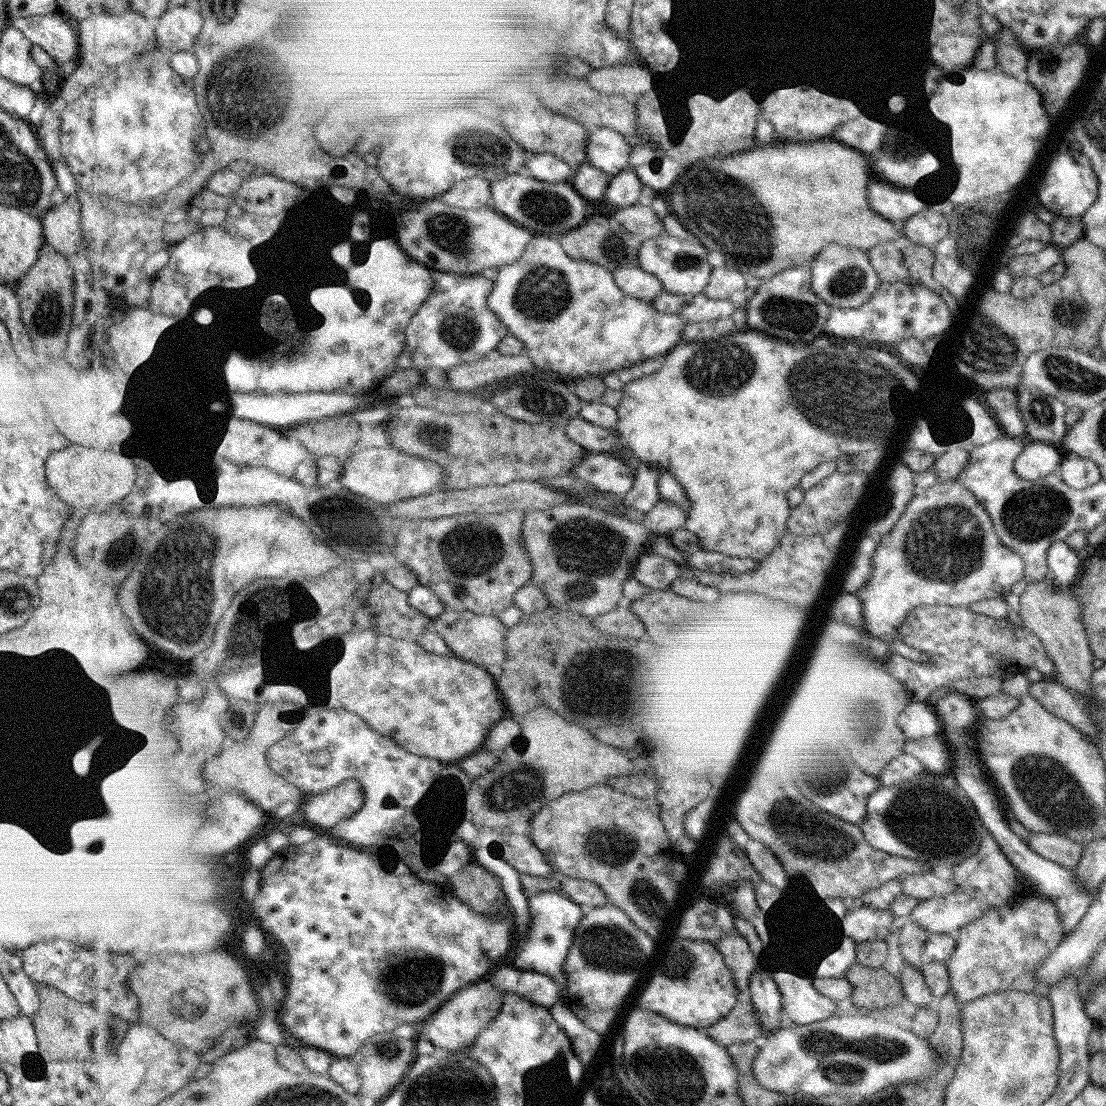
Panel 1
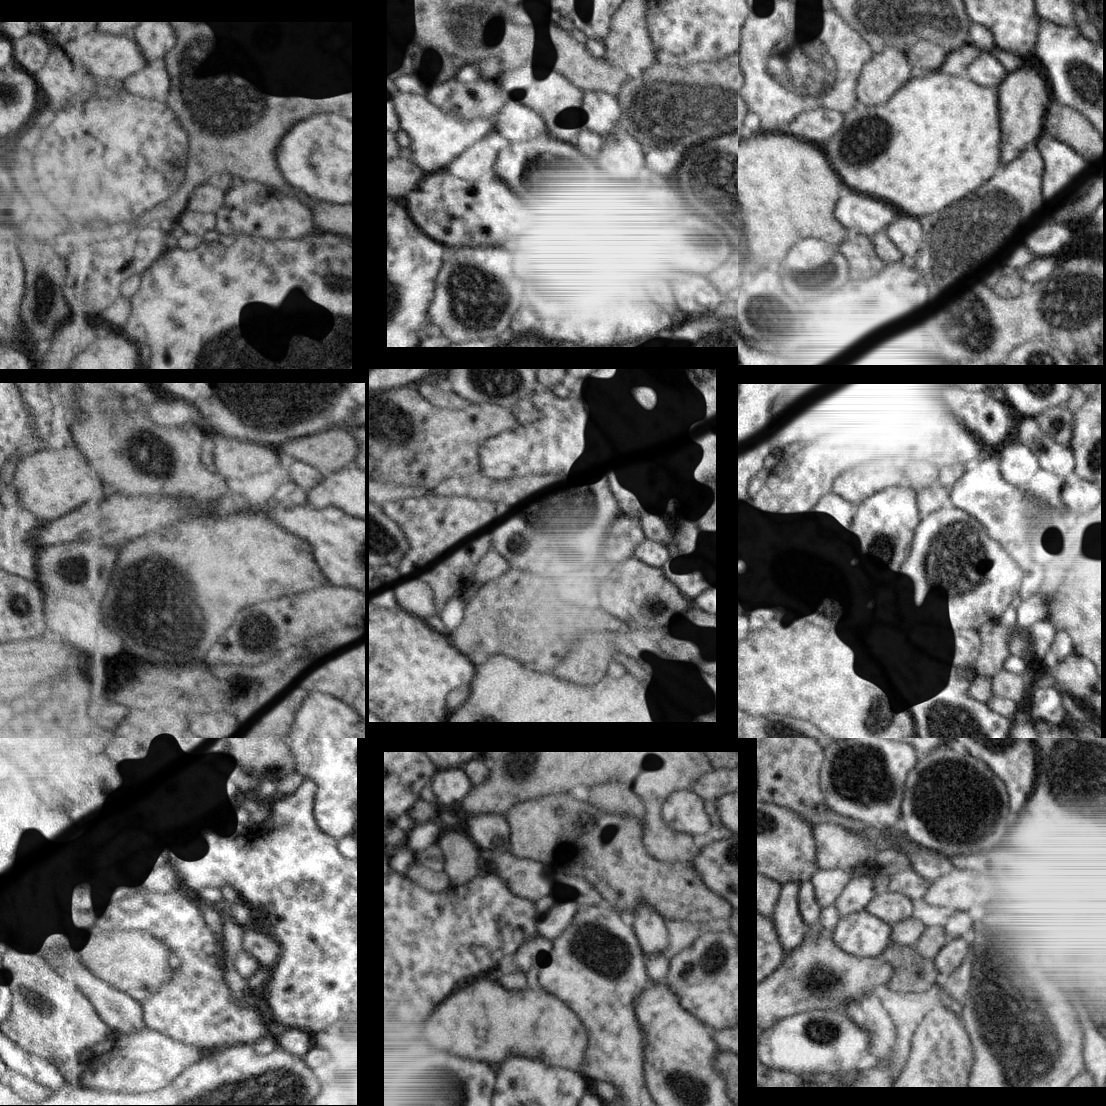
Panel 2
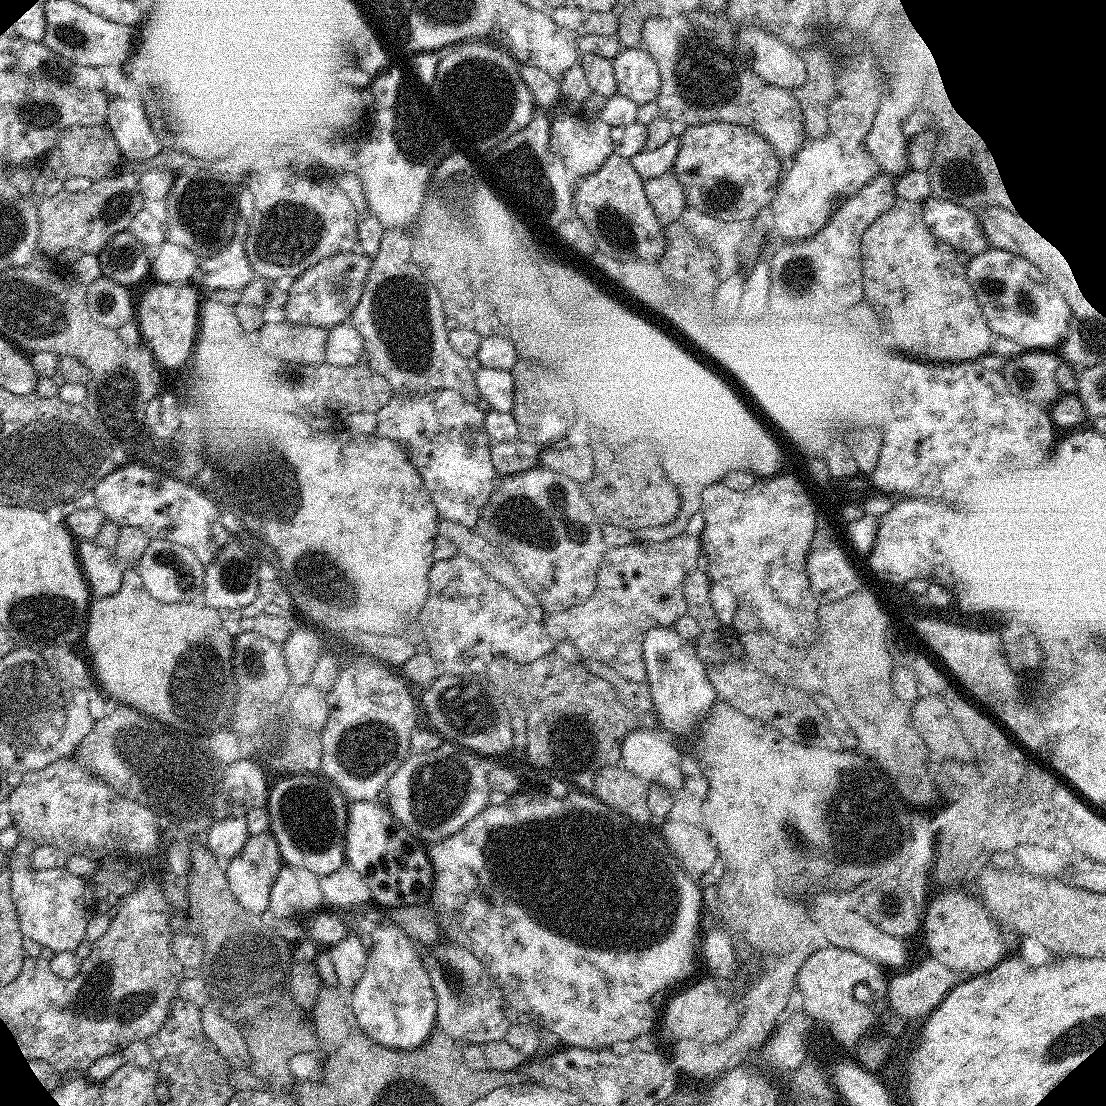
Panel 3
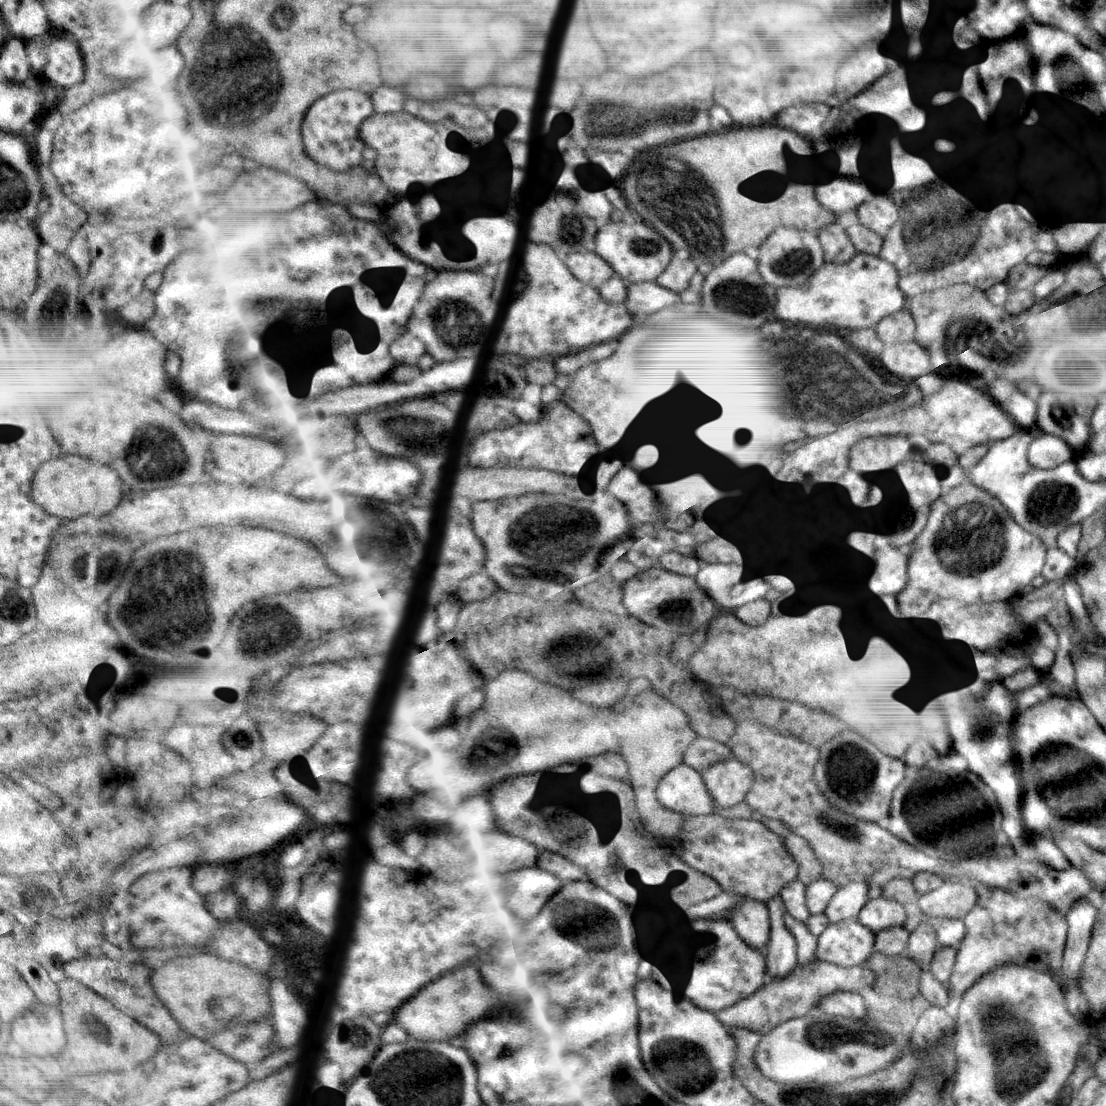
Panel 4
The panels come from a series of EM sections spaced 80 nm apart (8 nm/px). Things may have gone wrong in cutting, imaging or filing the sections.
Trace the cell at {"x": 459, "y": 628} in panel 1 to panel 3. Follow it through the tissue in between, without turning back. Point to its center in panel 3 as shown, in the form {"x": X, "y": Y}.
{"x": 696, "y": 585}

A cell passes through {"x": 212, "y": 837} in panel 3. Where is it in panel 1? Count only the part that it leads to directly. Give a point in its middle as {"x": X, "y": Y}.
{"x": 610, "y": 150}

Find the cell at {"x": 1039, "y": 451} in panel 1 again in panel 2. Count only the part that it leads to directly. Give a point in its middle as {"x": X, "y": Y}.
{"x": 1017, "y": 466}

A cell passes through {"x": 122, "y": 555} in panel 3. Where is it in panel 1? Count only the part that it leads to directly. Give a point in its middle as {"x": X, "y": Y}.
{"x": 886, "y": 260}

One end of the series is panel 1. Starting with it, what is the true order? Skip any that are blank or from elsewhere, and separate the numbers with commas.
1, 4, 2, 3

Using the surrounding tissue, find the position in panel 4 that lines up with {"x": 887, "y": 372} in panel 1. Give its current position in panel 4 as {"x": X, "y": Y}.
{"x": 839, "y": 355}

